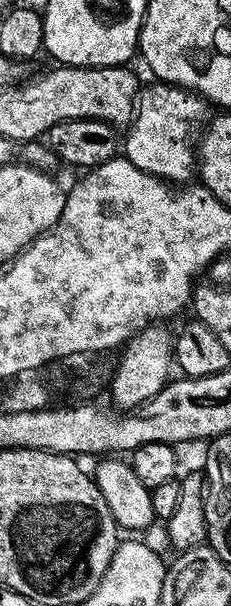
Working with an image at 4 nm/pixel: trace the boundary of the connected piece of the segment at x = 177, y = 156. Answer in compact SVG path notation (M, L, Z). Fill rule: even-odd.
M150 81L150 86L140 91L137 112L123 138L123 154L143 172L170 184L189 184L198 169L195 135L202 124L211 118L210 103L204 98L168 82ZM197 125L198 130L197 130ZM193 133L194 138L193 138Z

